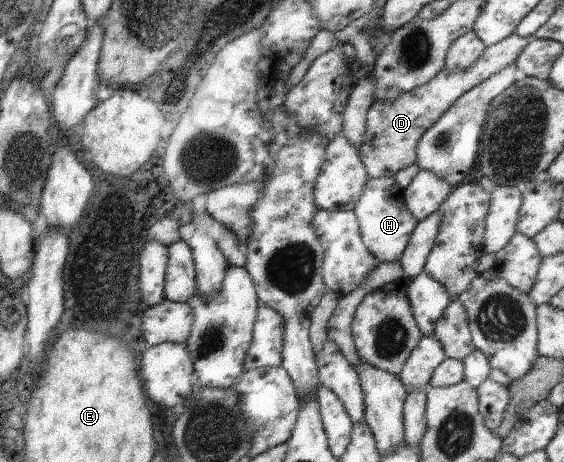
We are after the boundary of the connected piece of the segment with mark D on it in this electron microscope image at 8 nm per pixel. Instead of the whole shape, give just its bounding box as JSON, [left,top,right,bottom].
[358,33,534,178]

